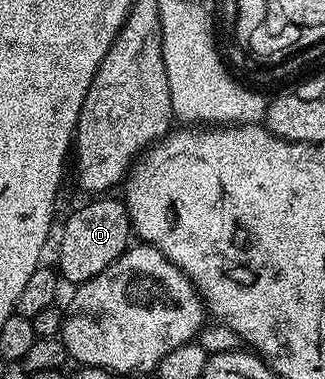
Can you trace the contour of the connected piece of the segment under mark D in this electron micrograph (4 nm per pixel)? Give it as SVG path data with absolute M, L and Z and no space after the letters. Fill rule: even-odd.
M99 195L88 201L91 201L88 205L83 205L68 215L67 222L63 225L63 238L59 241L58 272L64 282L72 281L72 286L75 287L101 275L105 267L112 265L129 248L127 236L130 238L133 233L126 204L122 200L114 201L111 195Z

